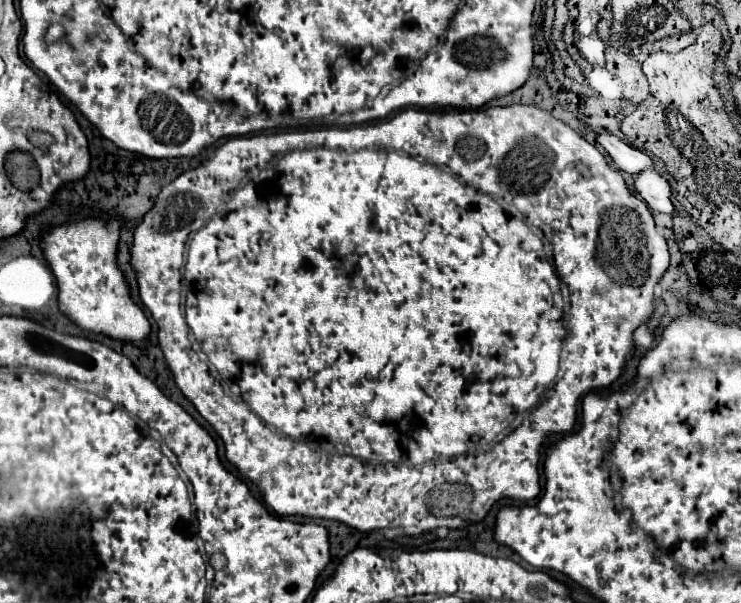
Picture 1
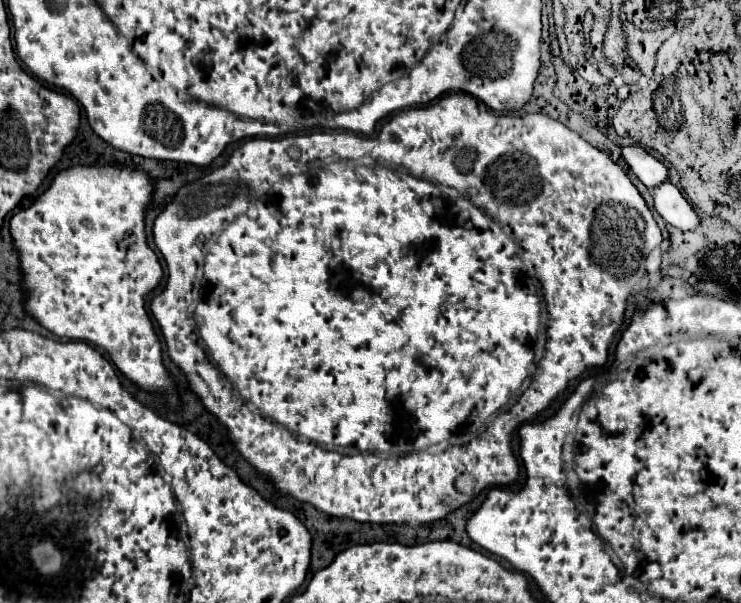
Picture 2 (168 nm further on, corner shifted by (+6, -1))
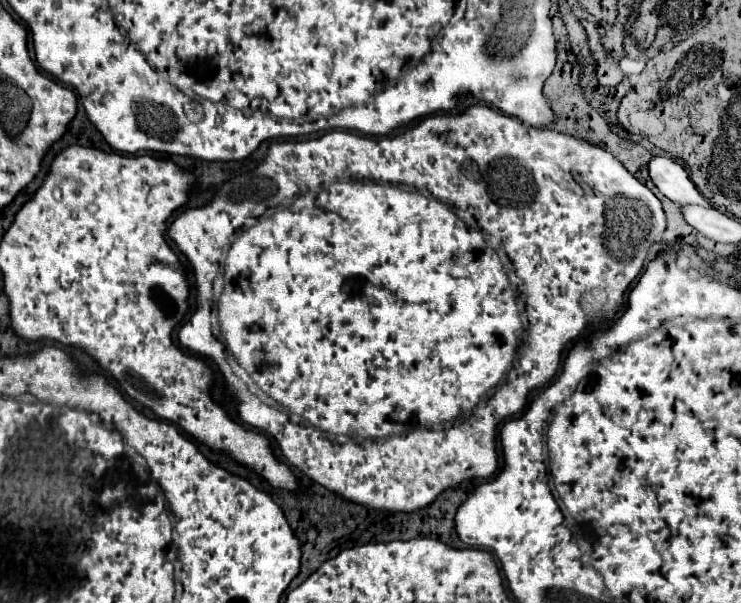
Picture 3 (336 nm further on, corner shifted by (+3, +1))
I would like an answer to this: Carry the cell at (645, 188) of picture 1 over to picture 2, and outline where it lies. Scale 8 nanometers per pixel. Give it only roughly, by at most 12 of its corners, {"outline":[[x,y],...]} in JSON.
{"outline":[[674,184],[654,188],[660,216],[680,228],[700,230],[700,216]]}

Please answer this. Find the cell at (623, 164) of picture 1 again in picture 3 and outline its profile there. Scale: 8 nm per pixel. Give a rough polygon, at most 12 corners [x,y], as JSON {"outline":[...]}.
{"outline":[[653,156],[649,178],[677,204],[711,206],[687,170],[673,158]]}

